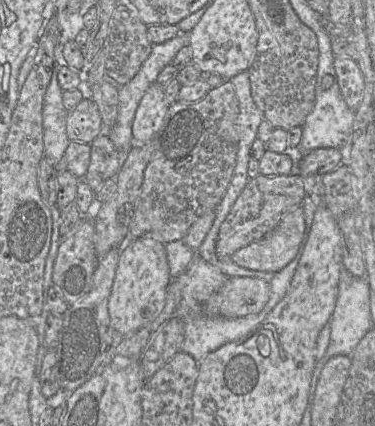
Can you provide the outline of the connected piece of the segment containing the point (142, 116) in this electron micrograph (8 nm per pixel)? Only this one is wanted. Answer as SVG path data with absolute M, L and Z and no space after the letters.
M153 83L136 109L132 124L132 147L149 142L158 133L164 124L168 108L164 92Z

